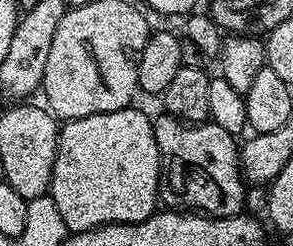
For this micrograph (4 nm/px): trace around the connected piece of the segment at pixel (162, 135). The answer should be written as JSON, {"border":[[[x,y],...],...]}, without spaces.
{"border":[[[168,112],[153,118],[153,131],[161,153],[159,198],[166,207],[210,218],[235,218],[245,210],[247,183],[241,176],[241,151],[234,134],[212,120],[185,122]]]}

